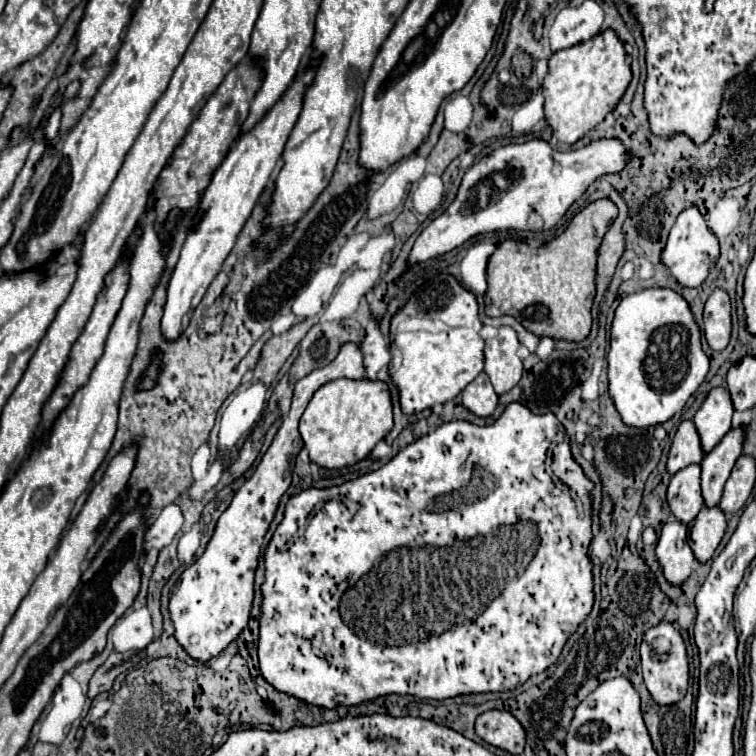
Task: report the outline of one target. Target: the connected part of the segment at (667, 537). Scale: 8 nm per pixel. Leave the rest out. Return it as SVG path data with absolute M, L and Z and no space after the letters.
M667 522L659 534L659 542L655 546L657 562L661 564L663 576L671 586L683 584L691 570L695 556L691 554L689 542L687 542L687 526L681 522Z

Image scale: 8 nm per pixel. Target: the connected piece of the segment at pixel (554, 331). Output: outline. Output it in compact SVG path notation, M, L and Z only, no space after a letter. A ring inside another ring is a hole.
M597 200L587 204L561 235L541 245L539 250L525 242L501 242L487 264L485 314L509 314L539 338L549 336L569 342L587 338L595 296L595 254L615 214L617 206L611 200Z

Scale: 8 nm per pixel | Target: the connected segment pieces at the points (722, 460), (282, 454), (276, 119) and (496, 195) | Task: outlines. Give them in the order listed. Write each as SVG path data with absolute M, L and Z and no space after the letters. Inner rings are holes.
M743 426L733 428L709 454L705 454L701 462L701 494L705 506L717 506L723 494L723 482L727 482L727 474L731 474L731 466L735 458L741 456L743 450Z
M345 342L333 362L329 362L325 368L313 370L295 384L291 410L277 430L269 450L263 454L253 476L235 492L229 508L219 516L215 532L203 556L197 558L189 568L185 568L177 584L171 588L169 612L175 628L175 638L191 658L201 662L211 660L223 648L227 648L247 626L253 604L253 578L261 554L261 544L275 516L279 500L291 484L295 458L303 448L303 440L299 438L297 430L299 418L315 390L337 378L365 378L363 354L355 342Z
M307 68L297 74L295 82L283 94L283 98L265 114L265 118L251 132L243 134L239 142L231 146L225 160L213 172L211 182L205 188L203 198L199 202L197 222L189 230L183 242L179 262L175 264L175 270L167 284L167 300L161 318L163 338L175 340L183 334L183 330L191 320L193 310L201 302L213 278L219 274L223 260L233 250L241 228L251 216L263 188L267 186L275 170L279 154L283 152L283 142L287 142L287 134L291 134L291 126L295 126L295 114L299 114L299 98L303 98L303 86L311 84L311 70L313 68Z
M603 138L571 152L555 152L543 140L501 146L465 172L455 200L417 236L407 266L451 252L473 236L499 230L549 230L595 178L619 172L627 164L627 158L629 154L623 150L623 144L613 138Z

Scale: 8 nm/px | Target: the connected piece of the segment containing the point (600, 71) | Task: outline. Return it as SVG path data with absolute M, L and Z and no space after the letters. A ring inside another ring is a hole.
M605 30L579 46L555 52L549 58L549 70L541 84L545 96L545 120L551 126L553 136L559 142L575 144L617 106L629 82L631 66L623 42L613 30Z

